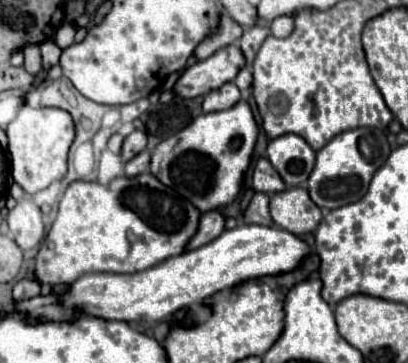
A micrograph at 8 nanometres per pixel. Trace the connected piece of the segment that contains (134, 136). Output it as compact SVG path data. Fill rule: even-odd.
M141 130L131 132L131 134L123 140L121 160L123 160L123 162L129 162L135 154L139 154L141 150L145 150L145 146L147 146L147 136L145 136L145 132L141 132Z

